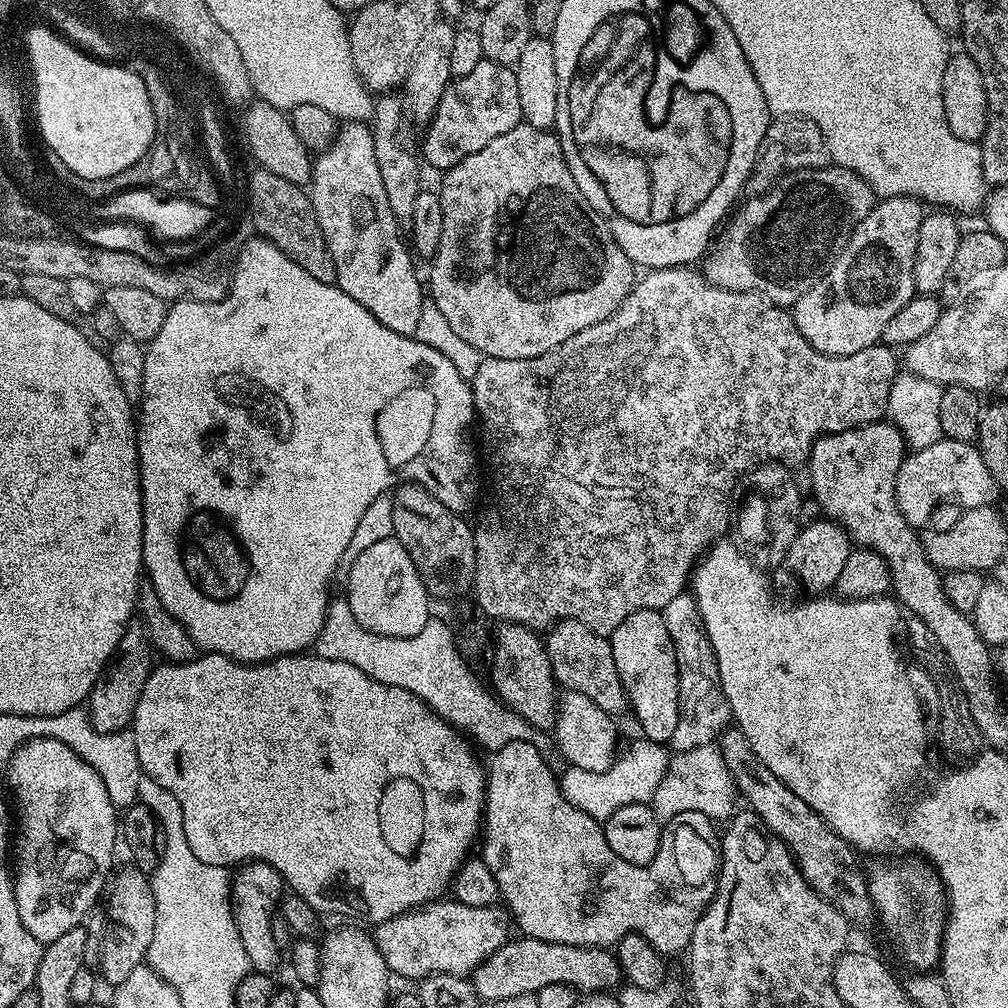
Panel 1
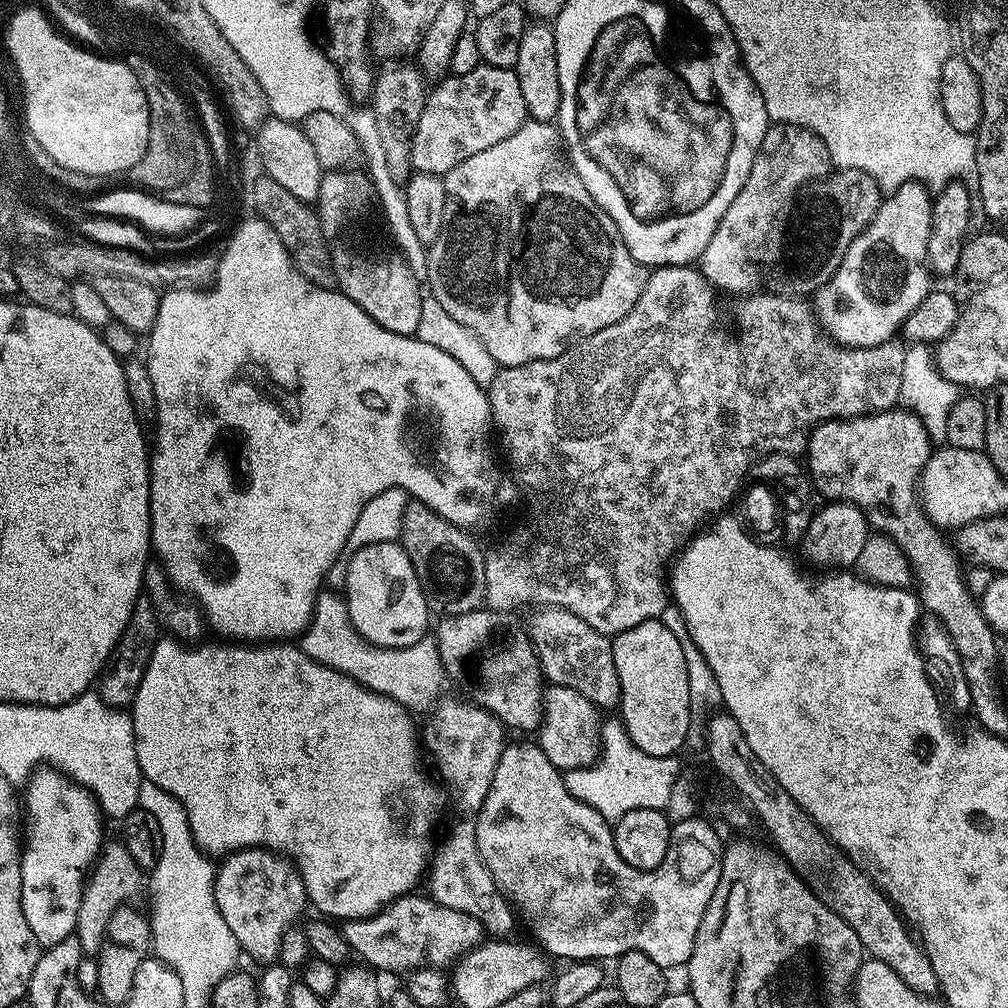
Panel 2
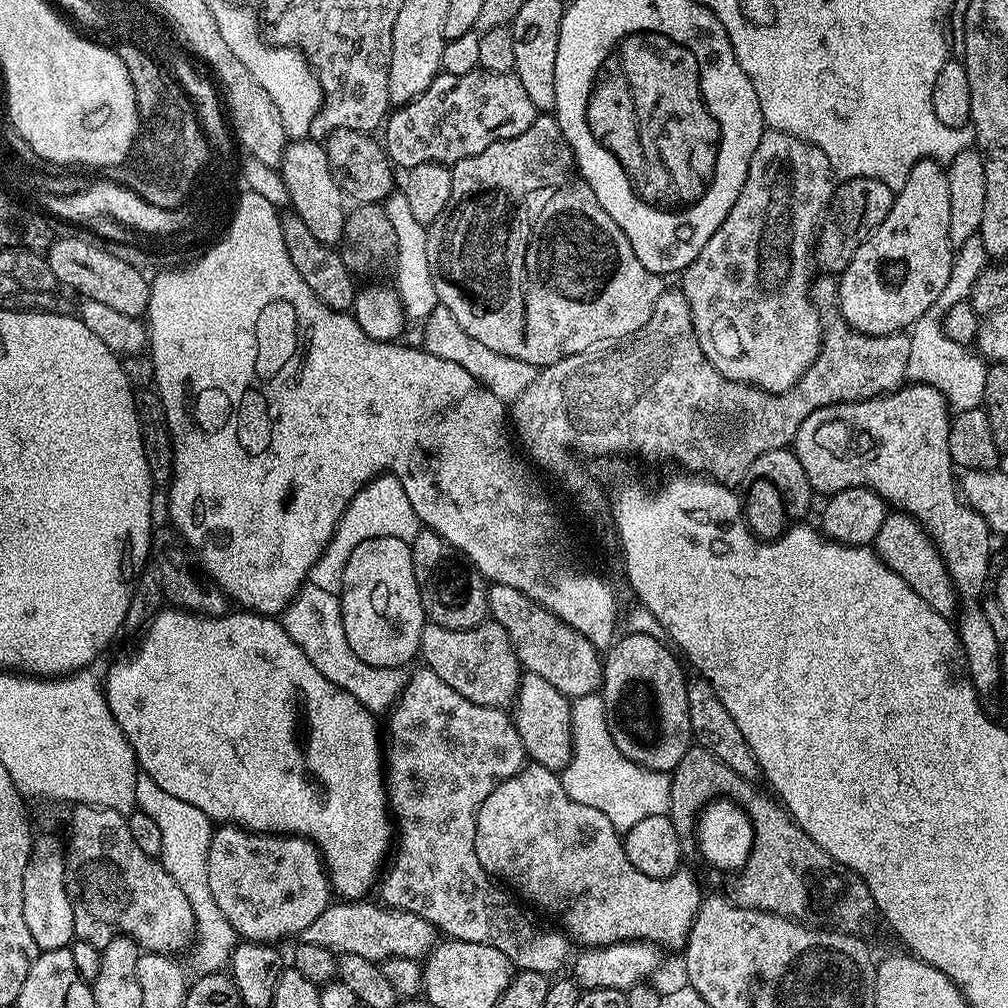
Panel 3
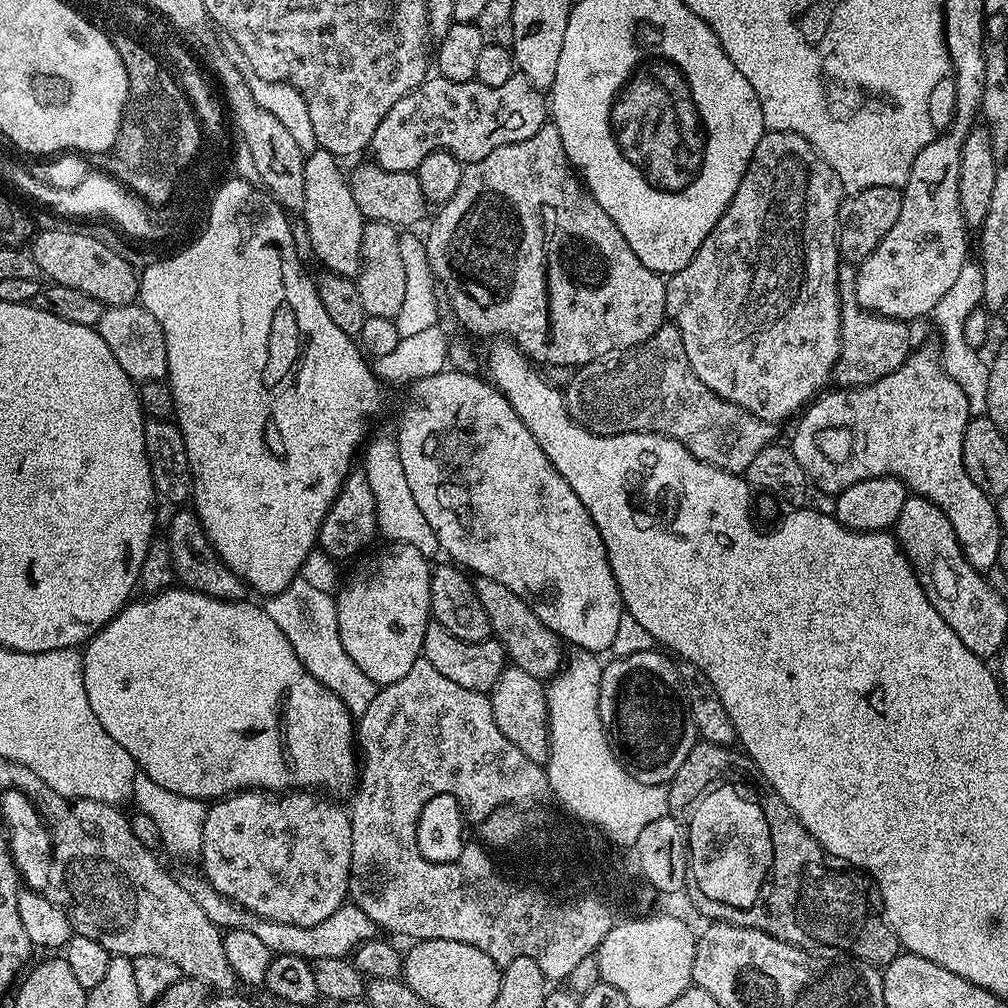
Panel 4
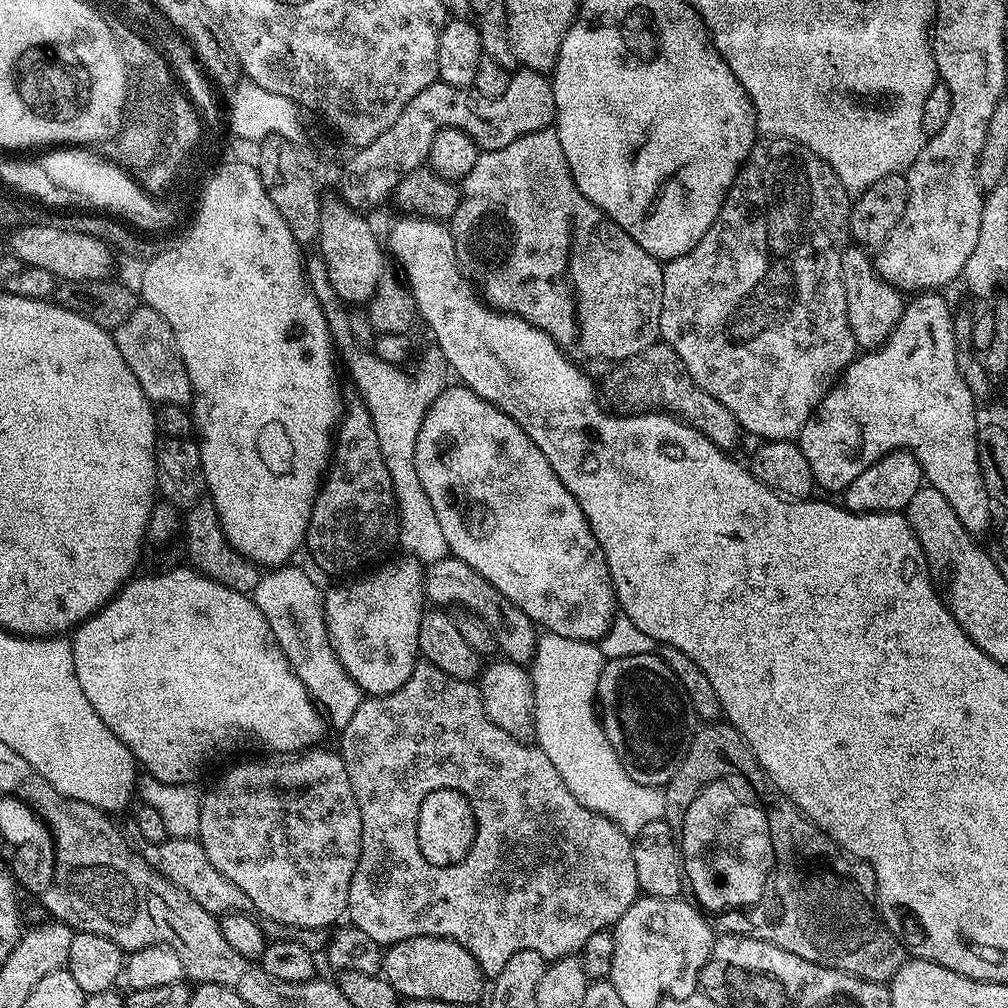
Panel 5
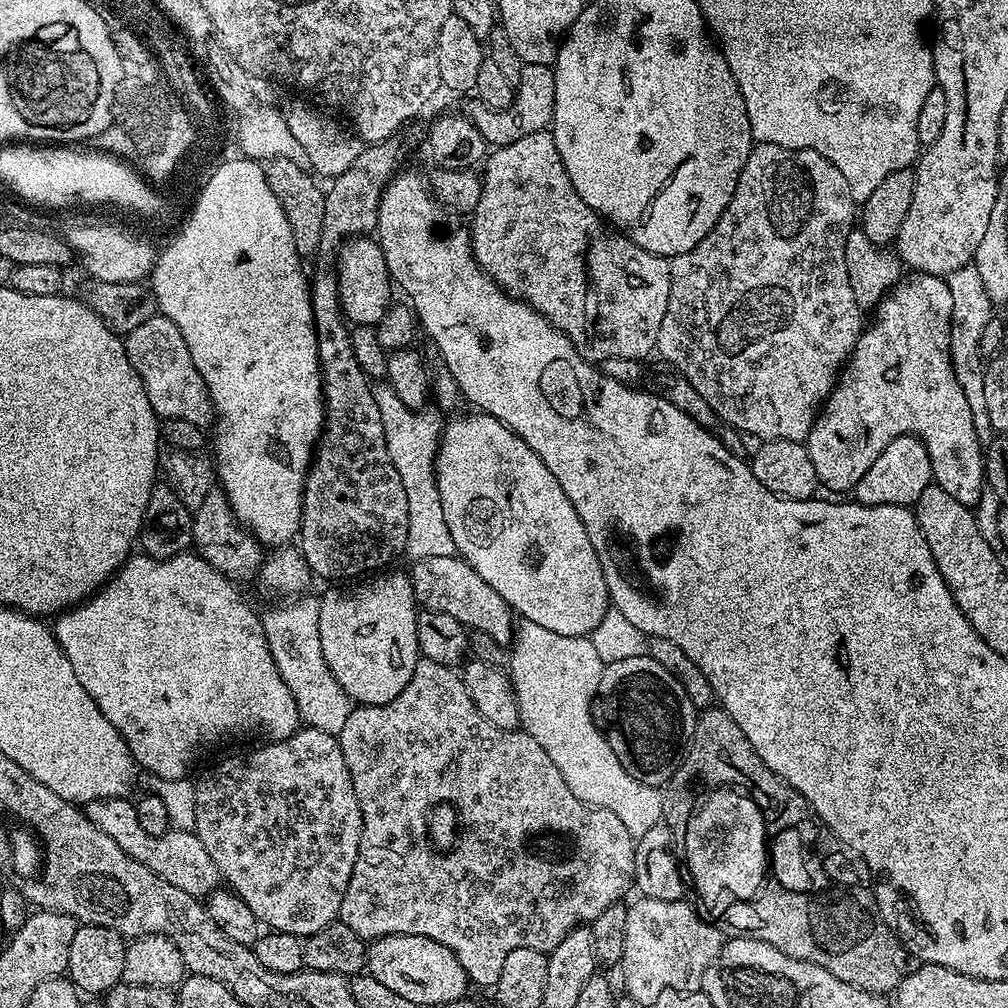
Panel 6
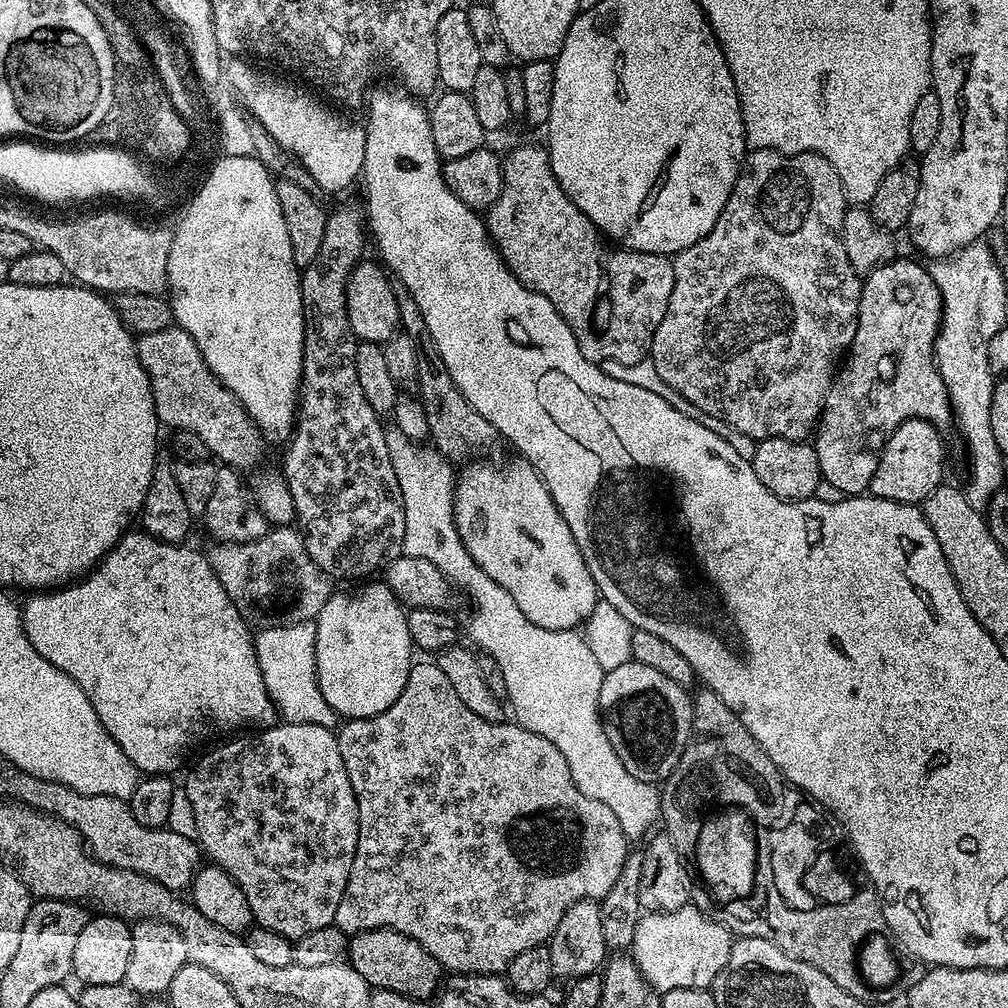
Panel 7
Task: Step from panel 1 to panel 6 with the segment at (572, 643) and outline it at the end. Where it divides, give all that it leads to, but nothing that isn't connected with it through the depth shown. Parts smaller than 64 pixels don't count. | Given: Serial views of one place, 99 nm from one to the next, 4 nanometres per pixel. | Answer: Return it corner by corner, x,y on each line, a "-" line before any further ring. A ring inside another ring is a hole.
455,556
422,558
411,565
410,575
416,603
430,612
450,614
465,629
485,632
500,645
511,645
514,639
514,613
512,607
468,563

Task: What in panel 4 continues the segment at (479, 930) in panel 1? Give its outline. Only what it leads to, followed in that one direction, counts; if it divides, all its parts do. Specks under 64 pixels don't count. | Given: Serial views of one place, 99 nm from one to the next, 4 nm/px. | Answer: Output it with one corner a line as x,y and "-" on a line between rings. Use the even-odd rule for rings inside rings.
196,872
175,873
178,886
198,902
202,914
214,922
214,926
221,930
233,928
234,930
250,930
259,940
266,945
273,956
297,956
309,962
315,962
322,958
348,958
355,953
356,947
364,940
375,940
378,936
378,929
358,906
351,902
345,902
341,908
334,910
330,918
323,922
317,922
314,926
294,926
294,922
274,922
246,910
241,904
235,904
230,898
218,894
214,886
208,881
208,877

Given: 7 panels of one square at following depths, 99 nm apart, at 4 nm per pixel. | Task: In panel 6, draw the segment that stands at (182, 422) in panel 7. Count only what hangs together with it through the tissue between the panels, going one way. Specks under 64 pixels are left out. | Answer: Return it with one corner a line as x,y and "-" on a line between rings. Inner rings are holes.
155,314
129,331
123,342
126,358
130,358
130,366
134,366
138,378
142,378
146,398
150,398
150,406
161,421
194,422
194,426
202,429
213,423
214,409
208,387
202,374
198,374
198,366
194,366
194,358
190,358
190,350
174,322

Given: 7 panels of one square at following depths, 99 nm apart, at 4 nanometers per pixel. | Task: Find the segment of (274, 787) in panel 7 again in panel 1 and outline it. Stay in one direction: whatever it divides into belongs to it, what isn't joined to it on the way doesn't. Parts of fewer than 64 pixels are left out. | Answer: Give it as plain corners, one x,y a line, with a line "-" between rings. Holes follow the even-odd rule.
261,860
245,863
237,872
240,873
232,876
232,913
234,926
238,926
238,938
242,938
242,950
246,950
248,967
254,972
275,973
282,950
275,944
272,917
281,907
286,892
284,877
274,870
274,866

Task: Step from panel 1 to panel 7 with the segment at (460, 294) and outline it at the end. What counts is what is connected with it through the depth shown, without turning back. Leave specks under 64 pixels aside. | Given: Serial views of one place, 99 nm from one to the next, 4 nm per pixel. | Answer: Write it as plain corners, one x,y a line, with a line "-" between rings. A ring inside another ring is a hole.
524,144
521,148
514,149
509,156
505,155
502,163
504,166
504,185
500,191
500,197
492,203
491,208
487,209
486,227
489,237
496,251
499,252
505,267
516,275
518,282
522,282
530,290
542,294
555,306
560,317
570,326
570,330
578,342
578,350
582,350
584,357
591,360
593,364
603,366
608,360
629,364
630,362
638,362
639,360
645,359
645,357
651,353
652,339
658,330
658,326
662,322
662,318
666,314
668,303
670,302
670,294
674,290
672,260
669,259
667,255
658,252
633,252
632,249
627,246
613,246
609,243
602,233
592,225
590,218
586,218
586,214
582,214
582,210
580,210
575,202
562,190
562,186
558,182
558,178
552,169
547,147
540,145
539,148
536,144

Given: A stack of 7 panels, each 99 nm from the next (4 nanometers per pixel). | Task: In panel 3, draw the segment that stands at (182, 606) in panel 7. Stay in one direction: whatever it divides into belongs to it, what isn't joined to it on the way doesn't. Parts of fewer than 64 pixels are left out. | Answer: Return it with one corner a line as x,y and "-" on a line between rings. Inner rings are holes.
168,606
150,621
143,635
144,634
145,636
140,640
140,645
136,648
136,653
134,653
129,660
114,661
108,668
108,677
105,675
102,680
104,696
108,700
110,710
122,730
122,734
126,734
126,738
134,750
139,771
145,772
150,778
154,778
154,782
158,782
158,786
162,786
162,790
168,791
169,794
174,794
174,798
182,798
182,802
190,802
190,806
198,806
198,810
202,810
202,814
206,814
214,822
231,822
238,828
247,828
250,832
270,832
286,836
307,836
320,850
324,867
328,870
328,882
332,885
333,893
345,901
365,899
365,897
369,895
367,892
370,891
371,888
373,891
373,889
377,887
378,877
381,875
382,869
385,867
386,861
389,859
390,853
394,848
394,820
390,815
390,809
388,807
386,760
382,755
382,732
381,729
380,732
376,729
377,717
374,713
366,710
366,706
362,706
362,702
358,702
358,698
354,698
354,694
346,694
346,690
342,690
338,686
334,686
334,682
322,678
322,674
318,674
318,670
314,670
310,658
306,658
306,654
302,654
302,650
298,650
294,638
290,638
290,634
286,634
283,623
281,623
279,619
271,616
262,616
258,612
250,612
247,610
232,610
229,611
226,616
199,616
196,612
185,612
181,609

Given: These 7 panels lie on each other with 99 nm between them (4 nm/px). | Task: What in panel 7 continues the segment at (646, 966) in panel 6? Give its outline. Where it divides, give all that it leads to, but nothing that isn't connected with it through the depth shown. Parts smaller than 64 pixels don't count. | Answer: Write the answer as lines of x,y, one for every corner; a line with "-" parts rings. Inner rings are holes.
695,906
673,912
644,912
634,930
630,959
657,993
679,988
708,990
716,983
716,975
722,966
726,966
733,943
733,933
721,921
713,920
711,915

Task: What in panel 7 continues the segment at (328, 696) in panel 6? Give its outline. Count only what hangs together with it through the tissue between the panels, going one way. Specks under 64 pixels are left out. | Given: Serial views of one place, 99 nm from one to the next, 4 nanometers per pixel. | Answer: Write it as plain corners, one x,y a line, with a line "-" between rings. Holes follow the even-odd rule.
315,623
273,624
261,627
259,631
254,636
256,657
277,713
289,724
317,724
335,729
338,724
336,711
330,702
326,702
316,677

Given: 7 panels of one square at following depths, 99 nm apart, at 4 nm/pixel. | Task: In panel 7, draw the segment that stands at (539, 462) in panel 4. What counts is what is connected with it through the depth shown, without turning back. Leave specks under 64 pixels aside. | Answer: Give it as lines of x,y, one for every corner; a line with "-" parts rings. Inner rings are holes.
516,458
516,461
508,460
505,464
495,464
492,460
475,460
465,463
461,467
465,467
461,472
459,469
452,493
454,522
466,550
470,550
470,558
474,558
474,562
478,562
478,566
482,566
482,570
486,570
486,574
490,578
494,578
494,582
498,582
498,586
502,586
502,590
506,590
506,594
510,594
510,598
514,598
514,602
518,602
518,610
522,610
522,614
526,614
526,618
530,618
530,622
534,622
534,626
542,626
546,630
558,630
559,632
579,629
587,621
598,601
596,577
590,574
578,542
574,538
574,534
570,532
570,526
566,524
566,518
560,513
546,482
541,478
540,471
523,458

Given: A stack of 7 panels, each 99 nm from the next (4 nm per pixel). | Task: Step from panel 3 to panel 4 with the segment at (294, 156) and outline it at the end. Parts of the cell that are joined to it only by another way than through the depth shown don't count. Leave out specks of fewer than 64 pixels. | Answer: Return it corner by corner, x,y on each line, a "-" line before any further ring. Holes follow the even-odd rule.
316,147
304,158
304,207
302,217
313,243
313,254
317,261
324,263
323,267
339,276
355,278
360,270
360,251
362,250
362,232
366,223
364,216
358,210
358,202
354,202
352,186
346,172
340,169
341,161
331,156
325,148

